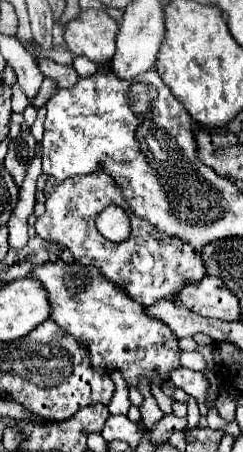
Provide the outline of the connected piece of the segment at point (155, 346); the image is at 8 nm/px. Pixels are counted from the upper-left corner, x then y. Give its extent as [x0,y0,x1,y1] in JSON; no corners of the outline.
[31,260,181,388]

